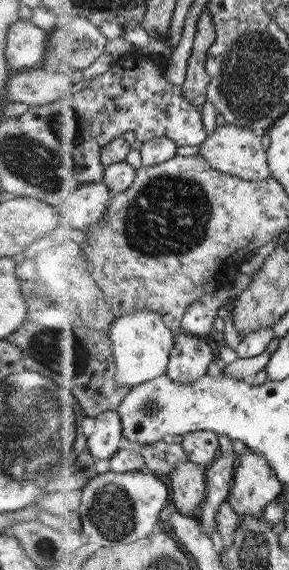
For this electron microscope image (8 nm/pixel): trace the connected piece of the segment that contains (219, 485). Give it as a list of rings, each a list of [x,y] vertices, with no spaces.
[[[221,435],[221,439],[222,453],[217,462],[207,468],[209,495],[200,514],[200,523],[208,534],[218,531],[218,513],[232,495],[239,462],[239,454],[234,449],[234,439],[226,435]]]

